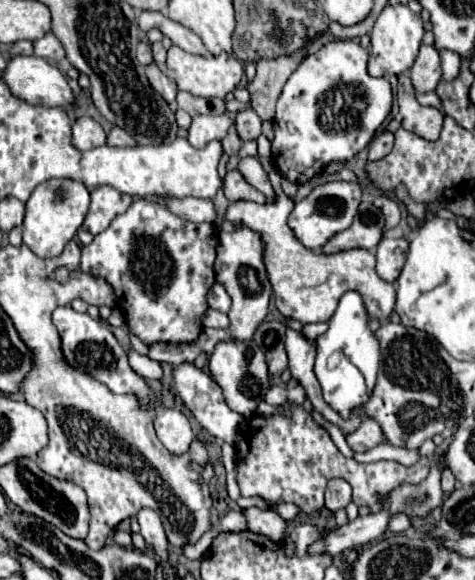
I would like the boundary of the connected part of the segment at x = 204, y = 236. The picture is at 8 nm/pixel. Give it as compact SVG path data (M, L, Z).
M134 198L132 204L130 204L130 208L128 208L124 214L116 216L116 218L112 220L112 224L110 224L104 232L100 232L100 234L94 236L94 240L92 240L90 244L82 246L82 258L80 258L78 270L80 270L80 272L86 272L86 274L92 274L92 276L100 276L100 278L104 278L104 280L112 286L112 290L114 290L114 294L116 294L116 302L118 302L120 310L124 312L128 330L130 330L134 336L138 336L146 346L152 346L152 344L156 344L156 342L176 342L176 344L182 344L182 342L194 342L194 340L200 336L200 332L202 332L200 318L202 318L204 312L208 310L206 294L208 294L208 290L210 290L212 284L214 284L214 258L216 258L216 250L214 250L214 248L216 248L216 230L214 230L212 224L206 224L206 222L202 222L202 224L186 222L186 220L182 220L182 218L176 218L170 210L164 210L164 206L162 206L158 200L154 200L154 198Z

